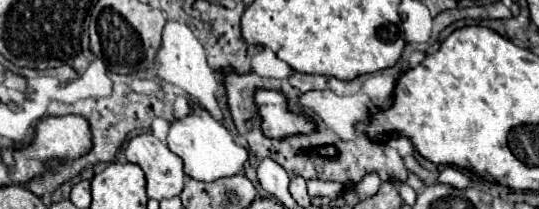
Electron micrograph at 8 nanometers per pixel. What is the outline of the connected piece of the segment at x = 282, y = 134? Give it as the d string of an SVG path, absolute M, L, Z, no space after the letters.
M259 89L259 91L255 91L255 107L257 107L257 113L261 117L263 135L269 137L269 139L287 139L291 135L309 135L309 133L317 131L317 123L311 117L295 113L295 111L289 109L287 97L279 89Z

